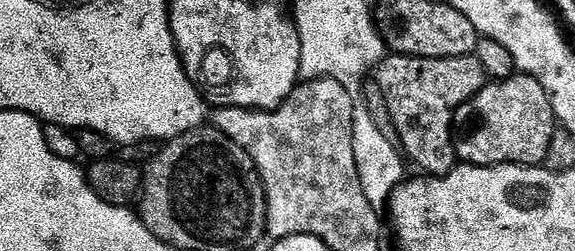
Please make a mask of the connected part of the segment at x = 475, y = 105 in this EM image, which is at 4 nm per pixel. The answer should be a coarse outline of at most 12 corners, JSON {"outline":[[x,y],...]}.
{"outline":[[529,74],[455,112],[458,161],[542,167],[557,129]]}

